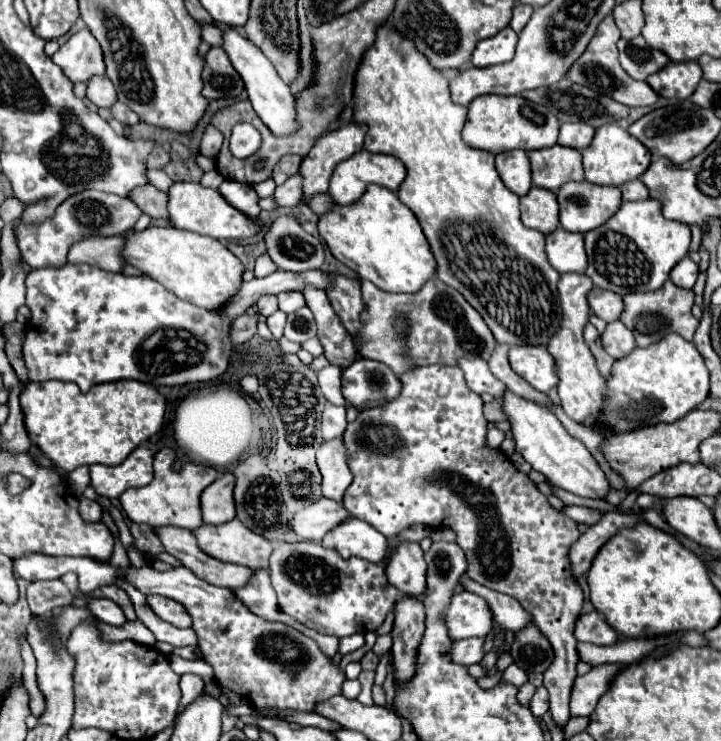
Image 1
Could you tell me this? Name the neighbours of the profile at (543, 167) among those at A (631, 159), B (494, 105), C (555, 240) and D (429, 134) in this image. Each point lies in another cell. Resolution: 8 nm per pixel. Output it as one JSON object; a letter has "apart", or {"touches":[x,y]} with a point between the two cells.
{"A":{"touches":[582,164]},"B":{"touches":[542,147]},"C":"apart","D":"apart"}

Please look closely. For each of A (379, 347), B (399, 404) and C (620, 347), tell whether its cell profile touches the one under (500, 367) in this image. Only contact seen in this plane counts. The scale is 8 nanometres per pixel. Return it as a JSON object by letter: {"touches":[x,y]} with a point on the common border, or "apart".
{"A":{"touches":[492,352]},"B":"apart","C":"apart"}

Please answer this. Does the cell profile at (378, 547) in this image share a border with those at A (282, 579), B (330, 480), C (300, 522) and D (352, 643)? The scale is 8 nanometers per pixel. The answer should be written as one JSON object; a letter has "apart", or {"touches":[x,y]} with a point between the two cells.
{"A":{"touches":[350,557]},"B":"apart","C":{"touches":[334,528]},"D":"apart"}

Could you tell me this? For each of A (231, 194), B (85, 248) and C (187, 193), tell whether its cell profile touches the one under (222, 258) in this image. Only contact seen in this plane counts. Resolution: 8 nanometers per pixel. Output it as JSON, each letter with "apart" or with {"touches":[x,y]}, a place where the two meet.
{"A":"apart","B":{"touches":[121,249]},"C":{"touches":[195,232]}}

